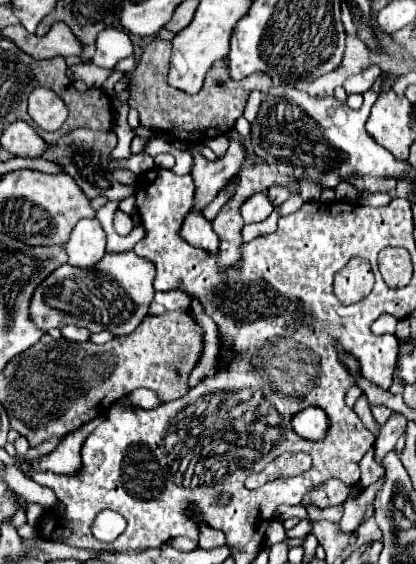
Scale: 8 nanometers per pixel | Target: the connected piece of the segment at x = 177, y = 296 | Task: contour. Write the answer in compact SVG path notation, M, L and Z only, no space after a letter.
M174 290L174 292L156 292L154 300L162 304L166 310L186 310L190 308L190 296L186 292Z

